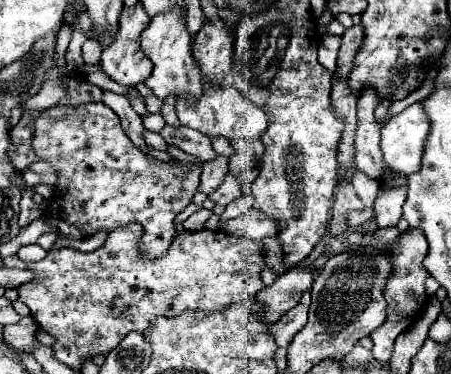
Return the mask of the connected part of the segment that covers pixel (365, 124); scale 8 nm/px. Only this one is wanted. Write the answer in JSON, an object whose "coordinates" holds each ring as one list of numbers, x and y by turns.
{"coordinates":[[366,86,358,98,358,128,354,136,354,162,356,168,370,178,380,178,382,174,382,150,380,150,380,126,374,118,374,108,380,96,376,88]]}

